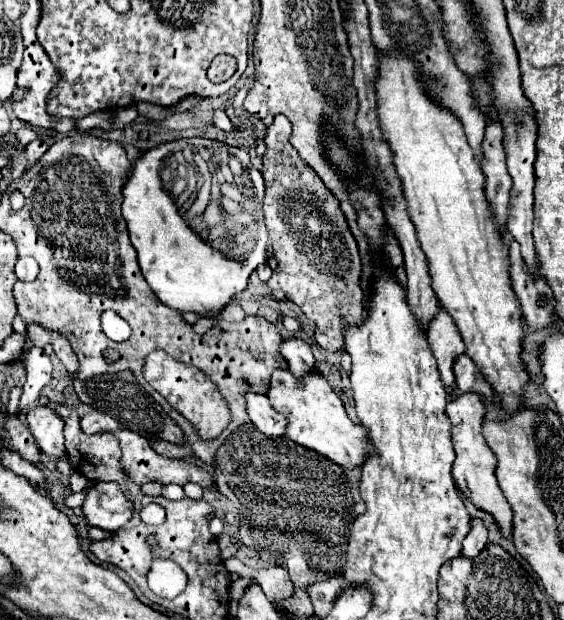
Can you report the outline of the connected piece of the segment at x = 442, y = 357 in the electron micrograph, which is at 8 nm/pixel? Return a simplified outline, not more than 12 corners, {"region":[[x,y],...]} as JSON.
{"region":[[442,306],[428,322],[440,380],[456,384],[452,364],[466,346]]}

